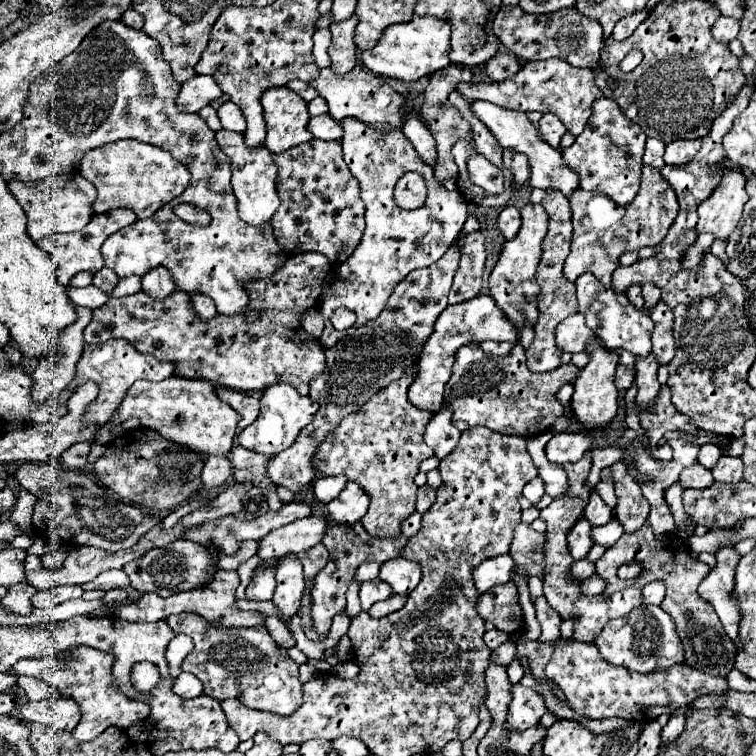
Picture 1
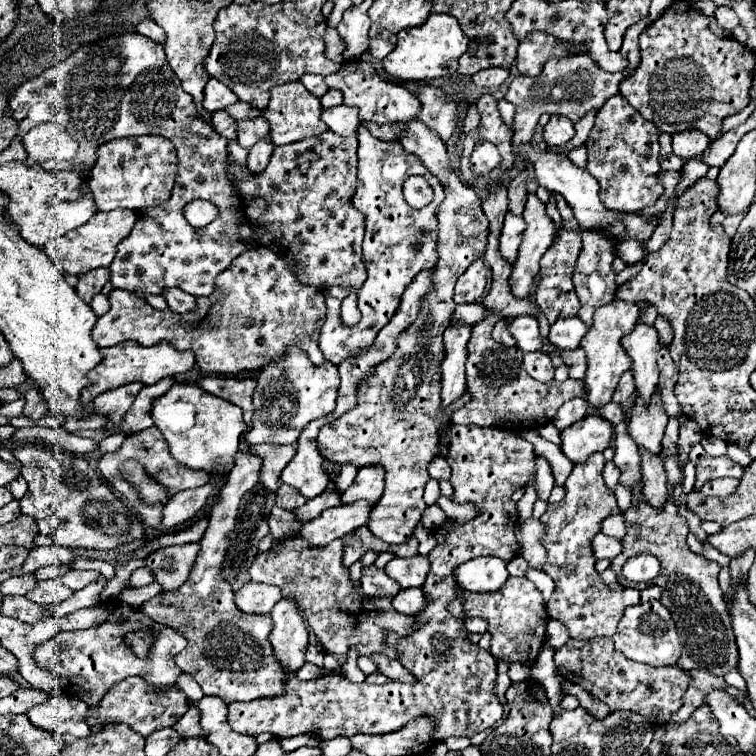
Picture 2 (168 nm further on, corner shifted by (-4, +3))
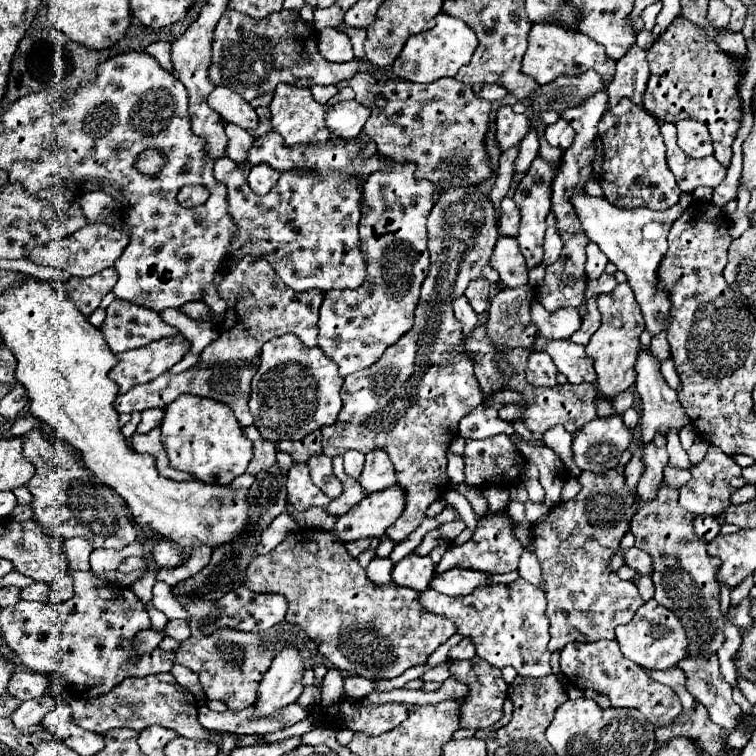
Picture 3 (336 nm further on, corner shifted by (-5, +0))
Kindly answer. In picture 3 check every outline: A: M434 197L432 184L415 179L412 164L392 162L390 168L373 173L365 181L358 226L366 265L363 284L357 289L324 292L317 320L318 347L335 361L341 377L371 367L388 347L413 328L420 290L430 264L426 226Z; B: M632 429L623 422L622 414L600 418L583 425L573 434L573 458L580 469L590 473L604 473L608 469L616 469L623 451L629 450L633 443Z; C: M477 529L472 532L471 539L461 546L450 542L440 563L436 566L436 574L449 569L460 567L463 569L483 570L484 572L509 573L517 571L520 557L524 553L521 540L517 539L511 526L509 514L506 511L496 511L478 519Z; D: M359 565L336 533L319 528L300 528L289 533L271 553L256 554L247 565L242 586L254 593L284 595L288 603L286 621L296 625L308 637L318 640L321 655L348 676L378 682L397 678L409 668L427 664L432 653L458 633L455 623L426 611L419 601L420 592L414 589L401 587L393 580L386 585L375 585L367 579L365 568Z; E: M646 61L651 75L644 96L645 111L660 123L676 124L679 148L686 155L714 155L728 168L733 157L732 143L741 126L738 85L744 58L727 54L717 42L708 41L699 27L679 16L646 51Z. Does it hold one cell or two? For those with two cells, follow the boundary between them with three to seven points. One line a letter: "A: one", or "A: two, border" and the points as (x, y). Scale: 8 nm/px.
A: one
B: one
C: one
D: one
E: two, border (675, 123), (684, 117), (694, 118), (702, 122), (712, 140), (713, 154)

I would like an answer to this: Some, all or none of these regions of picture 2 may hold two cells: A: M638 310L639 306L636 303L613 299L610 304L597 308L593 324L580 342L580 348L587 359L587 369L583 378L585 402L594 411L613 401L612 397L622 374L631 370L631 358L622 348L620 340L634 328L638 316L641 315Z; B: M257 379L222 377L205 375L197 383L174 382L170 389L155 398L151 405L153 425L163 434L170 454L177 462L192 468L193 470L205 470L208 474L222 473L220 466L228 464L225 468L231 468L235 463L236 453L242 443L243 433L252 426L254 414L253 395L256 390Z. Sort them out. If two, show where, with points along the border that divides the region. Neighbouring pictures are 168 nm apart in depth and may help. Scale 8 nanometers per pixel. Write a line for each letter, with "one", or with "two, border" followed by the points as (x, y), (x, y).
A: one
B: two, border (196, 383), (210, 393), (237, 405), (242, 410), (242, 419), (247, 428)

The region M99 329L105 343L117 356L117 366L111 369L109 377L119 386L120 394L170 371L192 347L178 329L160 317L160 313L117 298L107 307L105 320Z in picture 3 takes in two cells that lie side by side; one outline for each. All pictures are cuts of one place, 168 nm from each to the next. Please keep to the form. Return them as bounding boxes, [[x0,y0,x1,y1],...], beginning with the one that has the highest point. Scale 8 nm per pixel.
[[99,298,180,354],[109,333,191,394]]

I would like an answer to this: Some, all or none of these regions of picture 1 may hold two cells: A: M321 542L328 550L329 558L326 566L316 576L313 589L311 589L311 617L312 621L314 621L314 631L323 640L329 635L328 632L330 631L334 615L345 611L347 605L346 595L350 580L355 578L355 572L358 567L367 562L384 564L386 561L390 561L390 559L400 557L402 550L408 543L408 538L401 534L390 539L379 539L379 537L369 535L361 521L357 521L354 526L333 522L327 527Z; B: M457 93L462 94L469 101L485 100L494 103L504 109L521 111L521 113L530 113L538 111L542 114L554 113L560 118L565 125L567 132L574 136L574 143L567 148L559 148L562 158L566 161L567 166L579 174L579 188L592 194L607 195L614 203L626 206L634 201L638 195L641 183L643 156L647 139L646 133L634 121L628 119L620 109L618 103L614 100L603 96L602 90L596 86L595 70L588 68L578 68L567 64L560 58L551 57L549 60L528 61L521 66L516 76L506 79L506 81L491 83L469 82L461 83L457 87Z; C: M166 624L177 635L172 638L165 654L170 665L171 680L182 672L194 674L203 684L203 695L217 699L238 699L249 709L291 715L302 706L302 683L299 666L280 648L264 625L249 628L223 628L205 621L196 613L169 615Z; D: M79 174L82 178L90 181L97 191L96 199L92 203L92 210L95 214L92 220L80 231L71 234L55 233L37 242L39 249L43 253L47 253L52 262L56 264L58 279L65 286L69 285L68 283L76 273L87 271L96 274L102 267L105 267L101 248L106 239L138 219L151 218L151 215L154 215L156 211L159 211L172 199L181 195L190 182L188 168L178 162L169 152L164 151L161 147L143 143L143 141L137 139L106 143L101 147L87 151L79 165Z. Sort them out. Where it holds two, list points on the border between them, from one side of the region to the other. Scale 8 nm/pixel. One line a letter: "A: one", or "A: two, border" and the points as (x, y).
A: one
B: two, border (603, 96), (593, 102), (592, 110), (585, 126), (574, 137)
C: two, border (177, 634), (185, 634), (192, 643), (191, 649), (181, 662), (180, 667), (182, 671)
D: two, border (95, 214), (112, 208), (124, 207), (129, 208), (138, 218)

